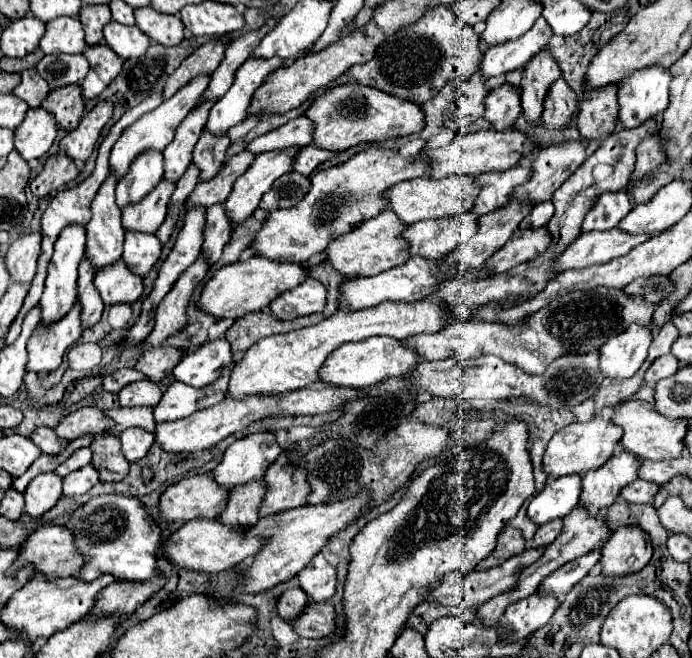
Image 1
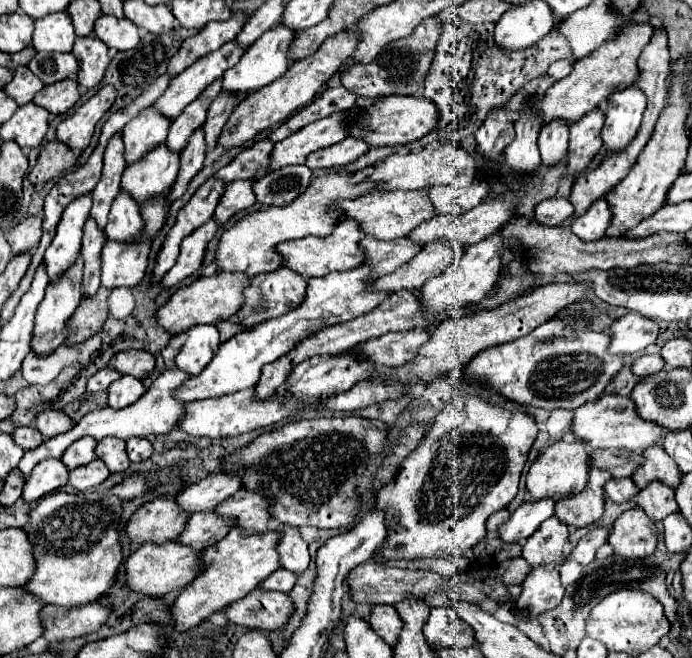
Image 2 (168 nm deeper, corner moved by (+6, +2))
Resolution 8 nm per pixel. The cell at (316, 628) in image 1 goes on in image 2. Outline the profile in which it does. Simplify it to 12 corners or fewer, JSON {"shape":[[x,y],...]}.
{"shape":[[254,589],[226,607],[250,629],[280,629],[292,615],[286,593]]}

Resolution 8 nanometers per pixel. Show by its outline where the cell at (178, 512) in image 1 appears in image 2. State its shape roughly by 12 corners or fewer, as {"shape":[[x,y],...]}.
{"shape":[[174,497],[144,503],[126,523],[132,543],[166,543],[188,515]]}

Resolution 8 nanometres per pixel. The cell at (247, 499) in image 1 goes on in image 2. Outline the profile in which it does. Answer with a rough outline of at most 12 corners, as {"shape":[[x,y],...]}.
{"shape":[[194,513],[176,537],[202,551],[230,531],[218,513]]}

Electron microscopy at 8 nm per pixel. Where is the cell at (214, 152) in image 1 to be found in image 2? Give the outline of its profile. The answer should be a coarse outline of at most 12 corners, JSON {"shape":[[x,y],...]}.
{"shape":[[220,93],[210,105],[204,133],[216,147],[224,123],[244,97]]}

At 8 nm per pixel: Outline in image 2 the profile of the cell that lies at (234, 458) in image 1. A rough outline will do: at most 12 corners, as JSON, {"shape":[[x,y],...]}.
{"shape":[[216,471],[176,495],[178,509],[212,511],[240,489]]}

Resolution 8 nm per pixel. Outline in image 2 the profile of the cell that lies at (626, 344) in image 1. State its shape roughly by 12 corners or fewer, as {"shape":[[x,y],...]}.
{"shape":[[638,313],[610,327],[610,353],[636,355],[656,341],[660,327]]}

